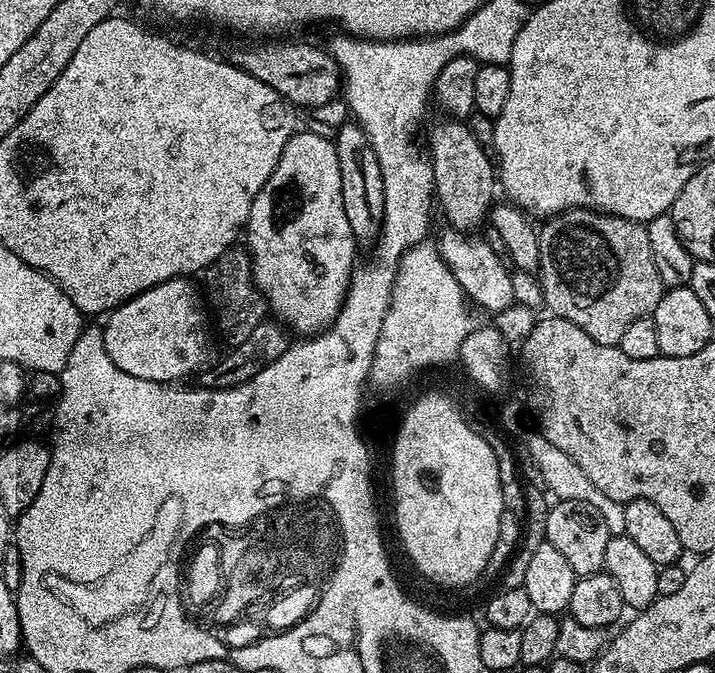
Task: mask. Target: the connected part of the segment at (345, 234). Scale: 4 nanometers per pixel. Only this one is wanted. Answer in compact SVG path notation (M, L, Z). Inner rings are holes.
M303 130L292 133L282 150L282 158L278 158L278 166L274 166L274 174L270 174L266 186L258 190L254 206L250 206L247 236L250 275L256 289L264 297L267 311L293 333L319 334L331 328L348 296L354 265L357 263L358 242L352 236L350 222L346 222L346 210L342 207L342 174L338 170L338 154L335 143L329 137L327 140L316 132Z

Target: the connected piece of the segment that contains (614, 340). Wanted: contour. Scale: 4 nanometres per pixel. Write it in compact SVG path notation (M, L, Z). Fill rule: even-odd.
M568 208L547 217L539 225L540 271L538 279L544 295L544 308L551 315L561 316L574 326L582 326L594 342L619 345L623 332L643 316L651 316L664 297L665 287L654 266L650 251L650 234L639 220L627 220L608 212L594 212L590 208Z

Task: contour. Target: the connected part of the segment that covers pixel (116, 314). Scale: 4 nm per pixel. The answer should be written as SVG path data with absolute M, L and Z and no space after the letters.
M188 278L167 280L107 313L102 329L106 352L117 372L154 382L180 382L183 376L195 377L209 367L213 333L209 317L204 317L205 301L192 283Z

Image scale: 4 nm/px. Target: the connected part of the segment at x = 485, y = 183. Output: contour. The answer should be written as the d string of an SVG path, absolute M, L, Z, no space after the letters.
M444 118L441 124L433 126L426 152L432 165L432 186L438 208L444 211L448 222L457 229L479 229L489 219L497 199L496 188L498 192L498 172L489 149L483 148L478 138L474 138L467 123L456 118Z

